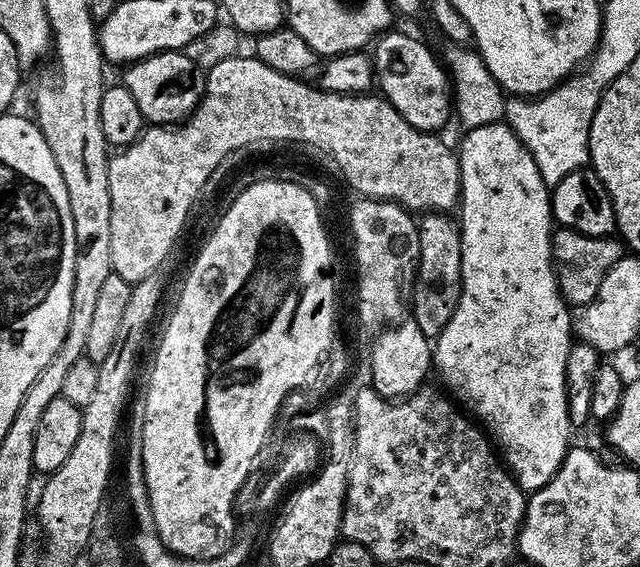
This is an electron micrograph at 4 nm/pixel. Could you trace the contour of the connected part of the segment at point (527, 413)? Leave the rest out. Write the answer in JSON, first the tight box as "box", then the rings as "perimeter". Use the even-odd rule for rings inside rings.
{"box":[433,122,573,493],"perimeter":[[[502,122],[473,127],[466,134],[467,136],[460,141],[459,147],[457,143],[459,172],[461,173],[461,212],[463,211],[463,219],[461,218],[463,292],[453,317],[449,317],[449,325],[445,325],[445,329],[439,334],[439,338],[434,340],[433,367],[436,372],[439,370],[443,374],[443,379],[447,382],[448,387],[446,390],[460,404],[468,403],[471,406],[472,412],[470,411],[470,414],[482,424],[486,434],[493,440],[494,446],[501,452],[506,466],[515,476],[517,485],[524,493],[530,493],[541,489],[553,478],[559,466],[563,464],[563,459],[567,456],[573,443],[571,440],[573,424],[567,412],[567,394],[565,393],[565,357],[569,357],[569,349],[573,342],[573,311],[569,304],[564,301],[563,296],[559,294],[559,281],[551,258],[551,237],[553,234],[551,193],[547,182],[541,177],[541,173],[537,173],[537,161],[533,161],[529,149],[517,138],[515,132]]]}

